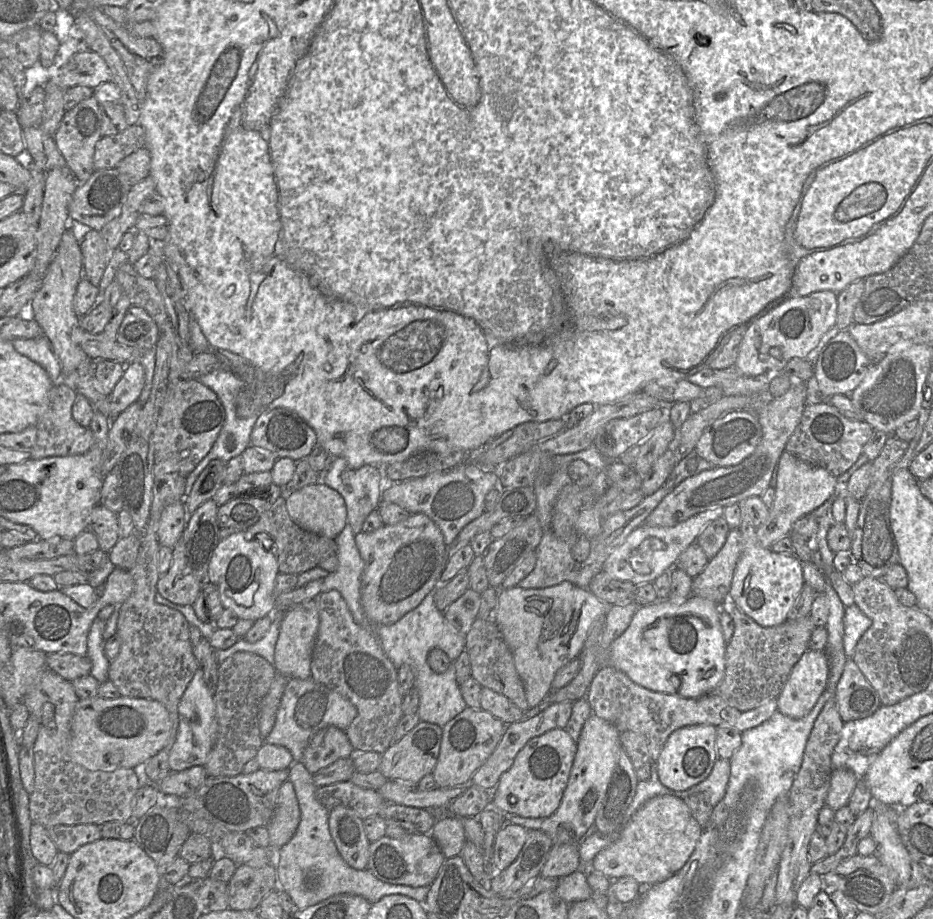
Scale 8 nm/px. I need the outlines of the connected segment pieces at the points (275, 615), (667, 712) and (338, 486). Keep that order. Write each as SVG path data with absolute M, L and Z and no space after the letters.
M273 609L267 615L271 616L272 623L266 634L257 642L250 643L240 638L234 645L225 650L215 650L218 664L236 652L246 651L255 653L274 665L275 645L279 636L280 623L285 612Z
M611 665L599 669L592 680L586 698L592 713L614 725L620 733L630 730L643 734L648 741L650 756L655 762L667 738L679 728L710 724L715 727L733 727L743 732L762 724L778 711L776 698L753 709L740 711L730 706L716 692L698 698L683 698L654 692L636 684L624 672Z
M337 457L321 474L322 479L317 483L324 483L343 497L347 523L355 535L360 533L367 516L380 504L384 488L381 467L365 465L351 469L343 458Z

